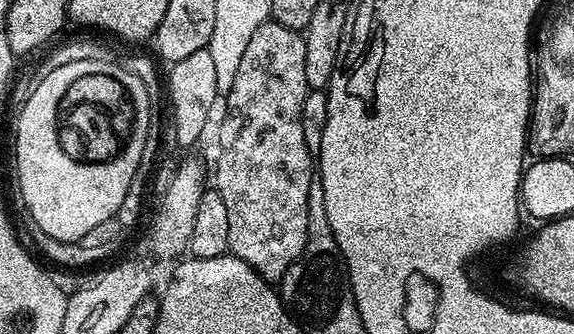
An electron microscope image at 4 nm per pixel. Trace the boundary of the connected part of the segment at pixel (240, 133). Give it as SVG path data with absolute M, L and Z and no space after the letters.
M273 19L256 27L244 51L244 59L240 59L240 71L236 71L236 79L224 97L226 118L218 137L222 154L218 157L218 170L212 173L213 184L228 210L229 252L271 283L281 282L288 267L306 250L308 239L308 199L310 184L316 180L316 161L308 143L304 143L300 120L300 107L304 107L308 92L304 79L305 42L299 30L284 27Z

